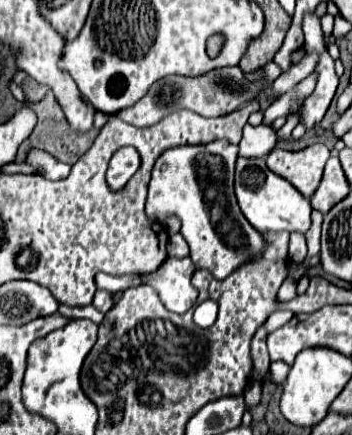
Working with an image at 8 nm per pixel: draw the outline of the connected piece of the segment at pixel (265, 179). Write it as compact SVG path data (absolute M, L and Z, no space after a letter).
M237 158L235 194L245 218L263 232L307 232L311 228L311 204L293 184L265 166L265 158Z

